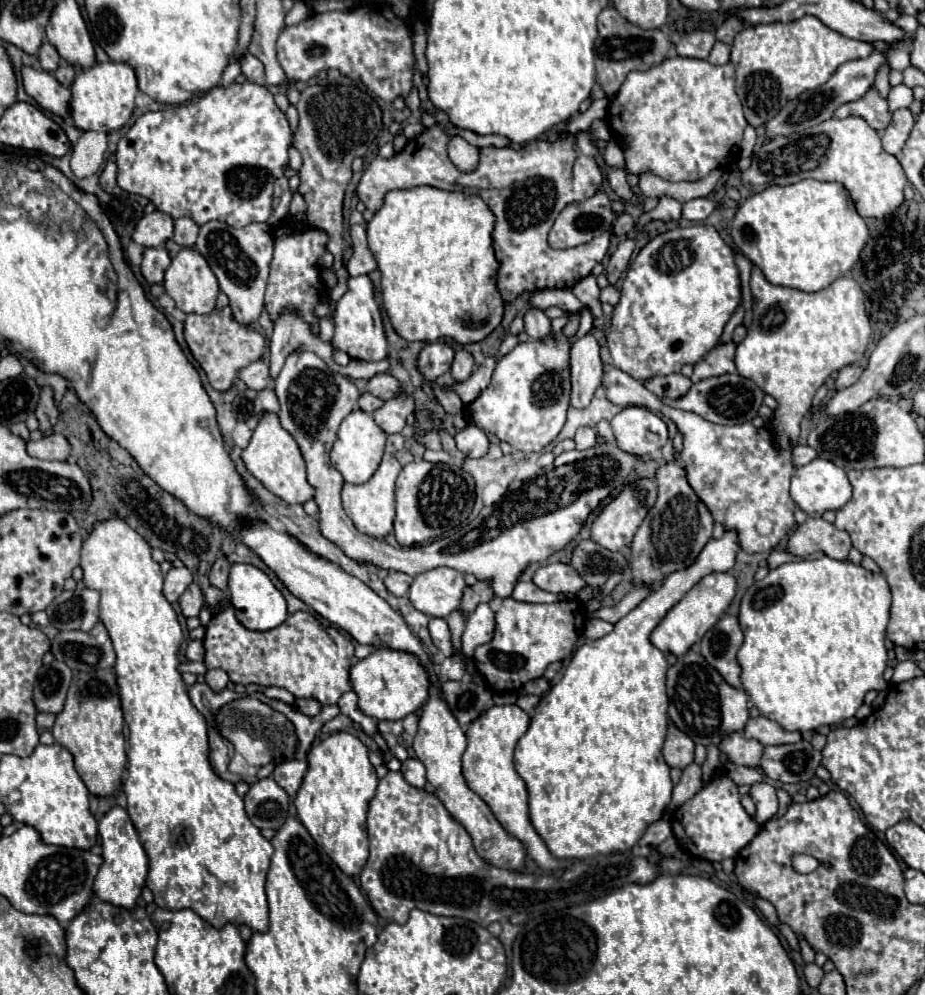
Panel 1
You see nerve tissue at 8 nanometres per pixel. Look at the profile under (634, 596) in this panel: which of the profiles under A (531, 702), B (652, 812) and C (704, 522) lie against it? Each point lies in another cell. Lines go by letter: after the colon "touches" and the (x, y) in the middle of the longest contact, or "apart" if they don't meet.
A: apart
B: touches (633, 608)
C: touches (644, 585)

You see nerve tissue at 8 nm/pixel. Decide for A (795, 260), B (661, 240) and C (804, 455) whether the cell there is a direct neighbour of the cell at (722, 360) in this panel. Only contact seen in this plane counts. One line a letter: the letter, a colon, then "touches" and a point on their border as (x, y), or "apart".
A: apart
B: touches (705, 354)
C: apart

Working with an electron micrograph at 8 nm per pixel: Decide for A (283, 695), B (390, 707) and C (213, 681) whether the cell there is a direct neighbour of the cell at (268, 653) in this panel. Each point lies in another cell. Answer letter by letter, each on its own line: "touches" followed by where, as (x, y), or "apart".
A: touches (284, 688)
B: touches (348, 678)
C: touches (224, 672)

